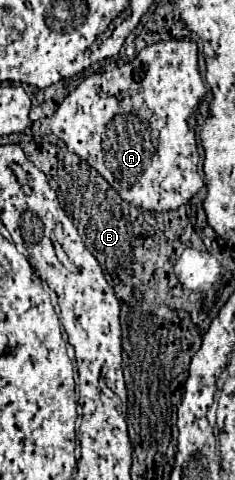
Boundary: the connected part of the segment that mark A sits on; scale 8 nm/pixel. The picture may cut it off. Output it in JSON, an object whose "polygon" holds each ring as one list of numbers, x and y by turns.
{"polygon":[[170,38,168,42,156,42,152,46,142,48,134,60,110,70,110,72,102,72,102,74,92,74,88,76,78,88,74,88,58,106,58,110,52,116,52,132,66,142,68,150,78,154,82,160,86,160,92,168,96,168,96,172,120,194,120,198,124,202,130,202,142,210,150,210,150,212,168,212,168,210,176,210,182,204,186,204,202,186,202,178,198,174,198,148,196,148,196,138,194,138,194,128,196,128,196,112,198,106,204,102,206,98,206,86,200,78,200,70,198,70,198,46,196,42,188,40,188,38]]}

